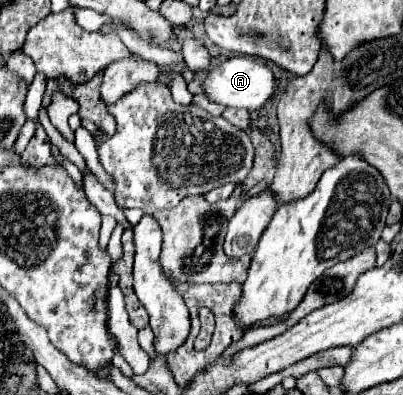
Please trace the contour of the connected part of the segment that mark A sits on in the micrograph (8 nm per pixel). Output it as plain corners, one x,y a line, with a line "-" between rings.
234,56
228,60
216,62
210,70
206,80
202,82
204,94
222,106
234,106
234,108
246,108
246,110
258,110
276,90
276,80
272,76
272,70
254,58

